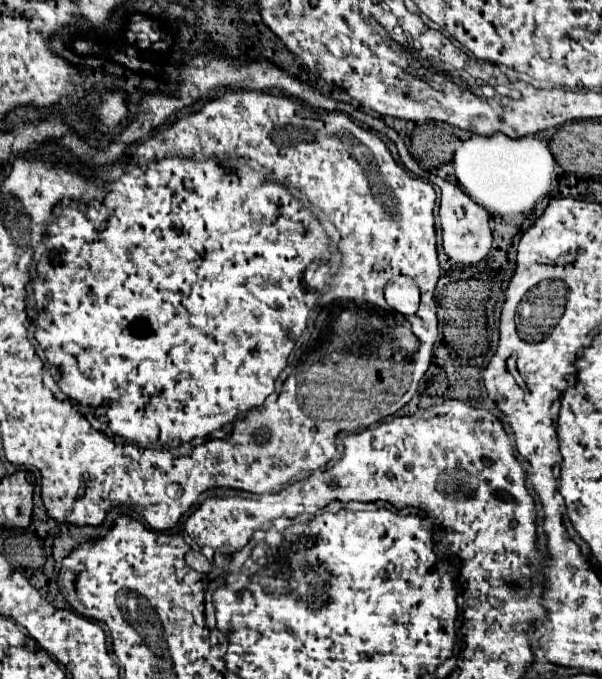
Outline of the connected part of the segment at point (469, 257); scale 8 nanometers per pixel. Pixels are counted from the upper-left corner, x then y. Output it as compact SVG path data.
M437 177L437 187L441 191L441 203L439 203L439 217L441 217L441 227L443 227L443 249L445 253L455 259L457 263L473 265L485 259L485 255L491 251L491 229L489 229L489 213L473 203L469 195L465 195L457 185L451 181L439 179Z

